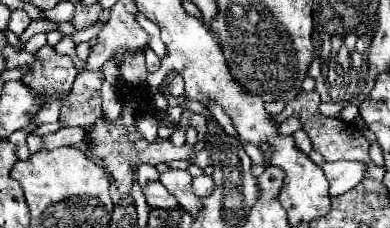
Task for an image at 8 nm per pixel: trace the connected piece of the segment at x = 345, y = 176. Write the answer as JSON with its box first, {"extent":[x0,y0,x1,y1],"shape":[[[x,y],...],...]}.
{"extent":[322,161,364,195],"shape":[[[336,161],[336,163],[324,163],[322,171],[330,183],[330,195],[342,195],[346,191],[350,191],[352,187],[356,187],[362,181],[364,175],[362,163],[354,163],[354,161]]]}

